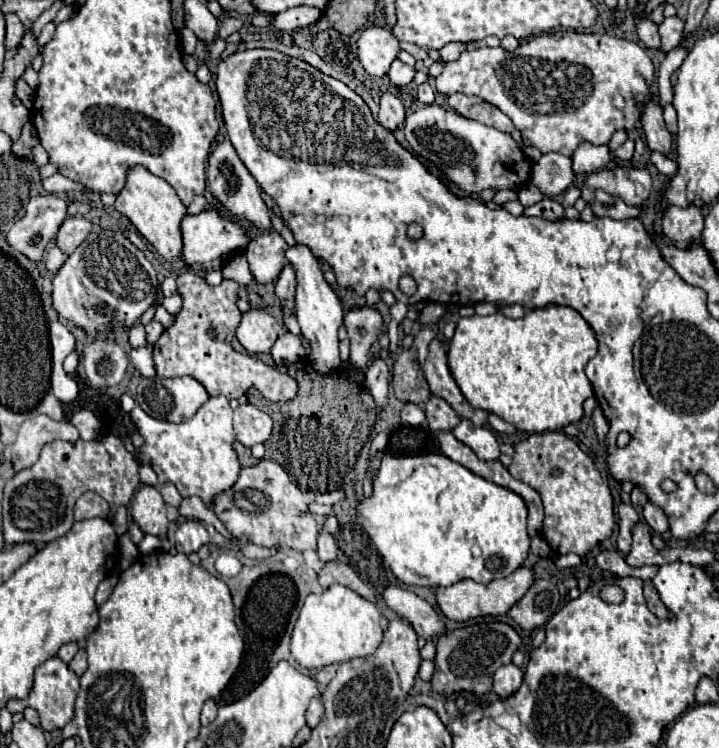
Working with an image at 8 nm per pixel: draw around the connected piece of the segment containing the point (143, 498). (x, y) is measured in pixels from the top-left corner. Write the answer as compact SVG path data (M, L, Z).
M143 484L131 498L131 518L143 530L143 534L163 536L167 534L167 506L161 492L155 486Z

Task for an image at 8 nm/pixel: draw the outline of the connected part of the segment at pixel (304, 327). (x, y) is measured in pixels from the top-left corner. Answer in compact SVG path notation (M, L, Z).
M297 244L295 248L287 250L287 260L295 266L297 270L297 294L295 294L295 316L301 326L301 334L311 346L309 360L313 360L313 368L319 374L329 374L331 370L337 370L341 360L339 360L339 326L343 324L343 308L333 292L333 288L325 282L323 272L319 268L317 258L311 254L311 250L303 244Z

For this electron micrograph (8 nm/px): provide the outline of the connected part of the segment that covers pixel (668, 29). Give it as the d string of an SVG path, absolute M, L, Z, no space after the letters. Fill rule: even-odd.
M673 16L673 18L665 18L663 24L659 24L659 36L661 36L661 48L663 52L669 52L671 48L675 48L681 42L681 34L683 34L683 20Z

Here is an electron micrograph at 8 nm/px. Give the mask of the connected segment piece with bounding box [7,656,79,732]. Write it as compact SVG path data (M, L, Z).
M53 656L47 662L43 662L41 666L37 666L35 684L33 684L33 688L29 692L29 698L27 700L9 700L7 710L11 714L15 714L15 712L23 712L25 706L31 706L31 708L35 708L39 712L43 730L49 730L49 732L61 730L75 718L73 706L75 706L77 690L79 690L79 676L73 674L73 670L69 670L69 666L61 658Z

